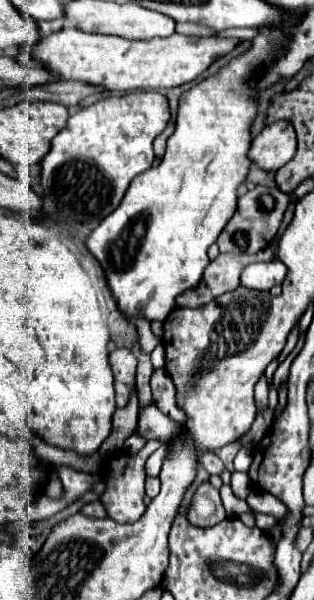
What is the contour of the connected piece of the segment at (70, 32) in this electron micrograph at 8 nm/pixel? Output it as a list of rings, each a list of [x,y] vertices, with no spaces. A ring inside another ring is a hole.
[[[66,25],[62,31],[42,37],[34,51],[20,51],[18,61],[28,63],[30,57],[48,63],[52,71],[60,71],[60,79],[80,79],[92,85],[102,85],[110,91],[130,93],[148,89],[172,89],[194,81],[218,57],[228,55],[240,45],[242,39],[234,37],[194,37],[174,33],[170,37],[154,39],[124,39],[118,35],[84,33]]]

